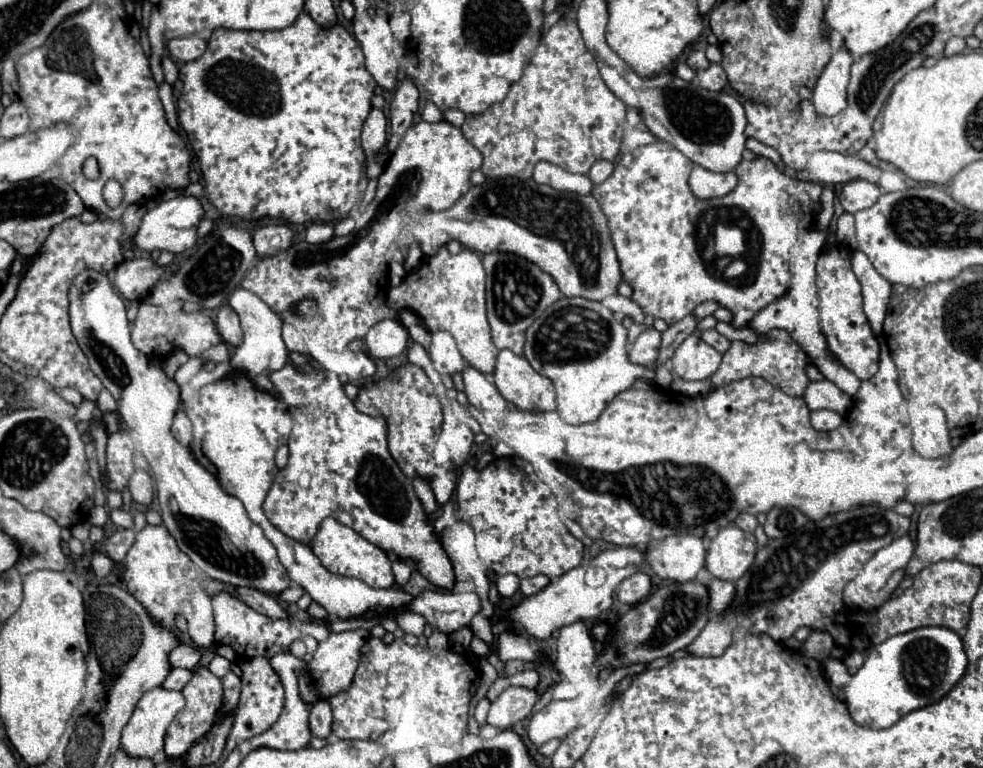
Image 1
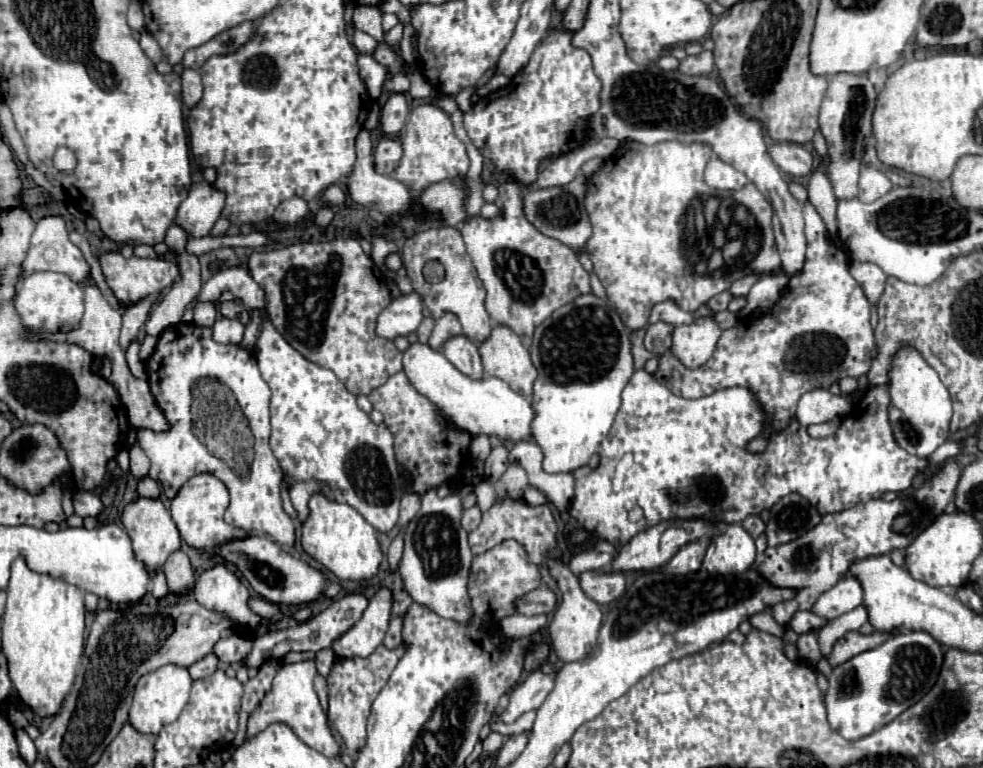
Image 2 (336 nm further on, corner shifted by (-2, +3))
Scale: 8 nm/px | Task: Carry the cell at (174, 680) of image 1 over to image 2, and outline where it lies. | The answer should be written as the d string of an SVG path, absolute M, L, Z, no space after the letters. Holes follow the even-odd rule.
M209 653L209 655L205 655L201 661L197 661L197 663L193 663L191 667L189 667L189 675L193 677L193 679L203 679L203 677L207 677L207 675L211 675L215 669L217 669L217 657L213 655L213 653Z

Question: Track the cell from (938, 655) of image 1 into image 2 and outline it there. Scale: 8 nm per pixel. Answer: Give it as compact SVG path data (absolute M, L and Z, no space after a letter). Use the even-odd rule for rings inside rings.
M905 631L875 649L837 665L825 695L829 725L845 739L861 739L913 707L935 685L943 665L943 647L925 631Z

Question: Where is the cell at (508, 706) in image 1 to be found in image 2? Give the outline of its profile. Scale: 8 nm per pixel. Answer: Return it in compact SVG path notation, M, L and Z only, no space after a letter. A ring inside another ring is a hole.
M533 671L525 681L513 687L509 695L509 705L501 713L503 723L513 723L517 717L531 709L539 709L545 697L551 693L555 685L555 675L545 675L541 671Z

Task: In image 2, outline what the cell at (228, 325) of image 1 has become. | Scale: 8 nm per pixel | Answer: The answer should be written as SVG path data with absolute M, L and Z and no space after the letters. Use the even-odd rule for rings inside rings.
M223 301L223 303L219 303L219 313L223 317L227 317L227 319L239 319L241 311L243 311L243 305L239 301Z

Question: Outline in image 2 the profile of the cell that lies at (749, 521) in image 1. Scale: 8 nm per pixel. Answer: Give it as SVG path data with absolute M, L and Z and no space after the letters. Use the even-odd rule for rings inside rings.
M751 515L751 517L747 517L747 519L743 521L743 527L745 527L745 531L747 531L753 539L757 539L757 537L765 531L765 523L761 521L759 515Z

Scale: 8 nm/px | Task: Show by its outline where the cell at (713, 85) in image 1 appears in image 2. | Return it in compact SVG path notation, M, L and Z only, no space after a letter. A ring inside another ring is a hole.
M703 51L699 55L691 55L681 61L679 71L685 75L709 75L715 67L715 59L711 51Z

